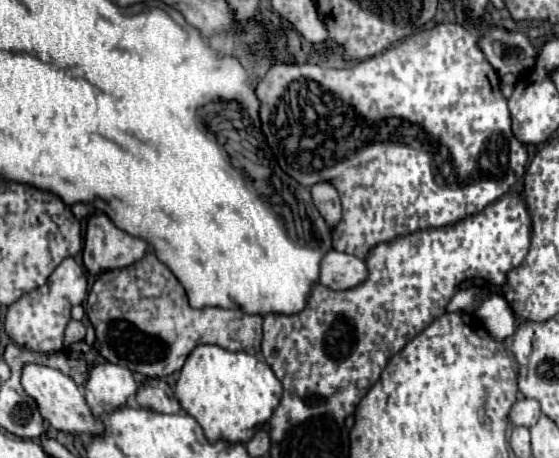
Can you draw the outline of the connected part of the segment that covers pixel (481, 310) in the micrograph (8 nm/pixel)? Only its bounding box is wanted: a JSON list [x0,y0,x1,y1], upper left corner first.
[475,294,515,340]

